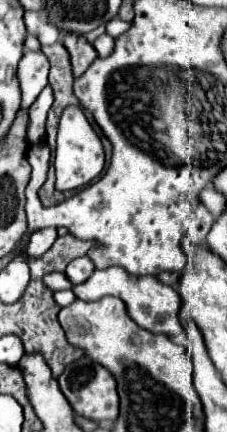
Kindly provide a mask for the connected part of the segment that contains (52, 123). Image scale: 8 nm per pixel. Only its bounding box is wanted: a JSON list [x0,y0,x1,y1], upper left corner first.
[41,40,79,144]

